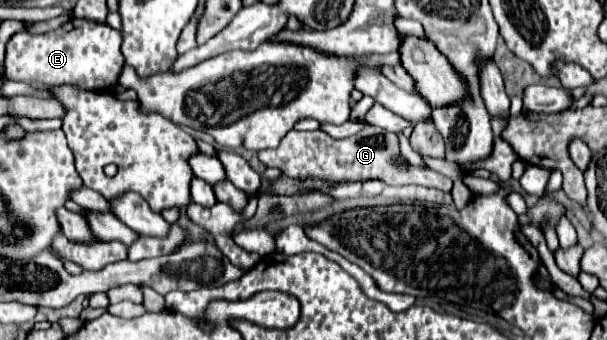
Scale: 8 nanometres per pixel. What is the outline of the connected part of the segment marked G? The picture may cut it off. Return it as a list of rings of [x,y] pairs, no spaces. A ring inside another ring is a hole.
[[[365,125],[359,133],[333,139],[323,131],[295,131],[291,129],[277,149],[259,151],[261,163],[265,167],[277,167],[287,177],[331,177],[331,181],[367,181],[379,179],[387,185],[423,185],[423,187],[437,187],[443,191],[453,189],[453,179],[441,175],[429,167],[413,169],[413,167],[399,167],[393,163],[393,157],[399,153],[399,139],[395,133],[387,133],[379,127]]]

